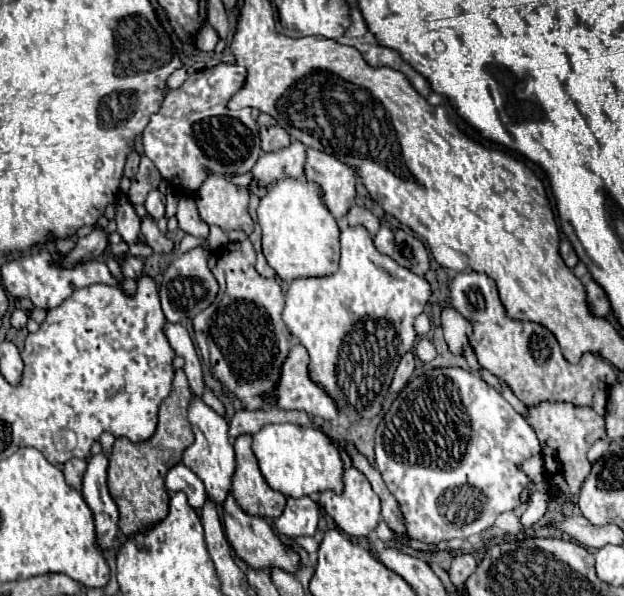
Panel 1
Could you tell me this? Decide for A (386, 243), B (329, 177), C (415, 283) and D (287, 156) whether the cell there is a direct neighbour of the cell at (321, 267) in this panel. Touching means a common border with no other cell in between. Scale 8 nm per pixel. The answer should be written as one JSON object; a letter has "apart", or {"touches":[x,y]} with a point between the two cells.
{"A":"apart","B":{"touches":[323,197]},"C":{"touches":[328,274]},"D":{"touches":[284,178]}}

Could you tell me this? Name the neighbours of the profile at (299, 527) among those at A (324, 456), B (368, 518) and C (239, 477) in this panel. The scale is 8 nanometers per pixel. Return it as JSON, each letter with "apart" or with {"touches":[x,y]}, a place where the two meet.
{"A":{"touches":[301,496]},"B":{"touches":[319,505]},"C":{"touches":[281,511]}}

